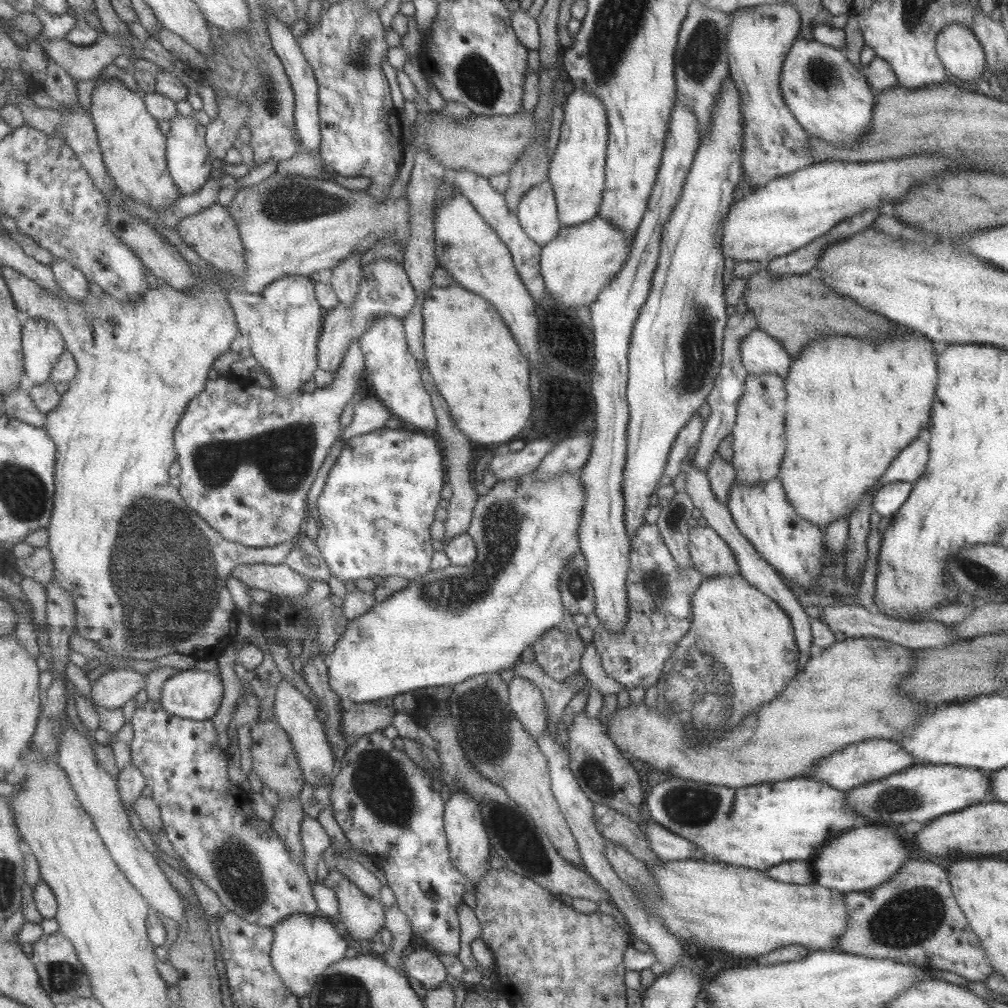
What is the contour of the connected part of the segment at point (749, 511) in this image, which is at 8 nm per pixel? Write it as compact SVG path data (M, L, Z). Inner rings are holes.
M778 477L751 486L734 480L728 494L726 507L731 513L737 530L754 546L757 554L765 562L768 562L769 566L772 566L776 573L784 578L785 582L789 581L793 585L810 588L811 585L817 583L819 576L821 576L821 554L823 554L821 546L825 545L827 550L832 550L834 554L842 552L843 548L845 548L843 544L845 544L845 539L848 537L847 517L838 518L823 529L807 522L788 503Z

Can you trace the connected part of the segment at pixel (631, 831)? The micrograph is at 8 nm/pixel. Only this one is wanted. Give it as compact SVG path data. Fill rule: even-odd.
M595 804L593 820L597 831L605 841L621 846L645 865L657 865L662 862L651 852L649 841L643 836L643 830L628 817L615 813L609 806Z

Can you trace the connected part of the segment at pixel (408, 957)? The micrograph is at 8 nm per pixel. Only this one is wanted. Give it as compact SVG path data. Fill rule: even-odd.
M426 945L420 949L407 950L403 961L403 972L420 982L425 990L435 989L447 978L443 964L435 956L435 950Z

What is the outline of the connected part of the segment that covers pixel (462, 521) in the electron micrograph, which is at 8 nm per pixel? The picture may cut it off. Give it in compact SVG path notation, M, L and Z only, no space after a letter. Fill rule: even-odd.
M421 364L419 370L424 387L427 388L427 392L431 395L432 406L434 407L436 415L435 428L437 428L437 434L441 440L442 455L444 456L445 464L449 466L448 477L449 484L451 484L452 495L448 500L448 507L445 508L446 519L442 522L445 533L441 539L441 543L445 546L446 542L453 535L461 534L468 529L472 515L472 508L478 498L477 492L474 489L471 473L473 464L475 463L475 456L471 456L471 441L457 428L457 426L455 426L455 422L451 420L449 410L447 410L447 404L443 402L443 398L441 398L439 392L437 392L437 388L433 386L433 380L427 370L427 366Z

